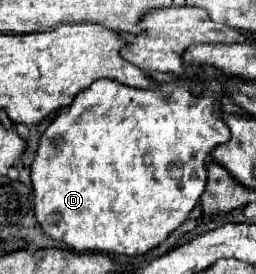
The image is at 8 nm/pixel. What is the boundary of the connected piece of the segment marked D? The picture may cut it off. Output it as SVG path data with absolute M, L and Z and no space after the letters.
M182 78L180 82L172 84L160 84L158 88L128 88L120 82L112 80L98 80L86 90L82 90L68 108L60 110L52 124L46 128L38 142L36 158L30 166L30 178L32 178L32 188L34 188L34 214L36 220L46 236L52 240L68 244L76 252L108 252L108 254L120 254L120 256L138 256L146 254L148 250L156 248L160 242L168 238L170 232L174 232L190 214L190 210L196 206L200 194L204 192L206 186L206 164L210 160L212 148L224 144L230 138L230 130L222 120L222 110L220 110L220 96L224 94L224 86L216 80L204 82L204 94L194 96L190 92L190 78Z

